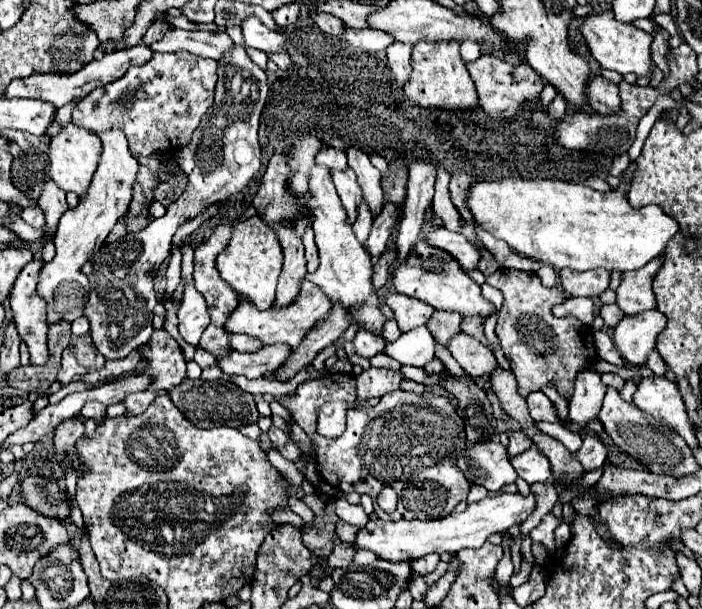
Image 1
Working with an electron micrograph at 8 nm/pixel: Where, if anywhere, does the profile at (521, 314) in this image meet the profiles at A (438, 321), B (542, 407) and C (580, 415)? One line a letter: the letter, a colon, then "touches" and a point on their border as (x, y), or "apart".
A: apart
B: touches (532, 391)
C: touches (576, 378)

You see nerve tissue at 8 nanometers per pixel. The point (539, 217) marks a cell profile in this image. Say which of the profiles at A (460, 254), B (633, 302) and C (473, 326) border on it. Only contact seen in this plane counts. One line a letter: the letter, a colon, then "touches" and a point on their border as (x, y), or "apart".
A: apart
B: touches (642, 266)
C: apart

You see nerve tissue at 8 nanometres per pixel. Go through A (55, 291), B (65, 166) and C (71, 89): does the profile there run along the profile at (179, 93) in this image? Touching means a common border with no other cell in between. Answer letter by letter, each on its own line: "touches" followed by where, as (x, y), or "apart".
A: touches (123, 134)
B: touches (84, 128)
C: touches (119, 77)

